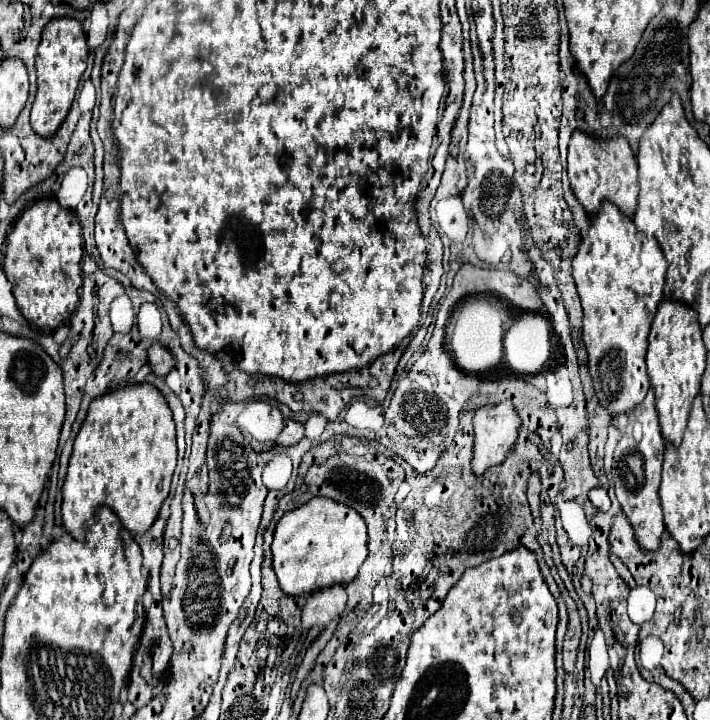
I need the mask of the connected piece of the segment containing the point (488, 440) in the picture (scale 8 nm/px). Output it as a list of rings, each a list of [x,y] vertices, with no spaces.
[[[510,402],[496,406],[484,406],[474,416],[474,460],[472,470],[476,474],[486,468],[504,462],[506,454],[516,442],[520,418],[516,416]]]

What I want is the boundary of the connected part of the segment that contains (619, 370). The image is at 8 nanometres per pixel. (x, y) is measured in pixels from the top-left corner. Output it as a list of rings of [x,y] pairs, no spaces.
[[[604,200],[600,210],[592,214],[590,230],[586,238],[582,238],[578,252],[572,258],[572,276],[574,276],[582,310],[584,310],[582,340],[588,352],[588,368],[594,382],[594,390],[600,404],[612,416],[632,410],[632,406],[644,400],[644,394],[650,388],[644,358],[646,358],[648,332],[650,332],[656,306],[662,298],[666,297],[664,294],[666,272],[668,272],[668,262],[654,234],[650,234],[648,230],[636,230],[630,216],[622,214],[612,202]]]

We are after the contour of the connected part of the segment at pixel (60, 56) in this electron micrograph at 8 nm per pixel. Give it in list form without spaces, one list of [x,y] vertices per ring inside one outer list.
[[[52,18],[44,32],[36,54],[36,68],[38,68],[38,92],[32,106],[32,128],[40,136],[52,136],[60,122],[66,118],[70,104],[74,100],[80,76],[86,70],[88,58],[88,44],[82,24],[76,18]]]

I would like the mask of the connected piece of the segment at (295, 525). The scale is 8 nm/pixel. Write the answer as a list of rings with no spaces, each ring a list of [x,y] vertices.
[[[312,498],[304,506],[286,512],[276,524],[272,542],[272,566],[280,588],[288,596],[308,596],[334,584],[352,582],[368,558],[366,540],[364,518],[330,498]]]

